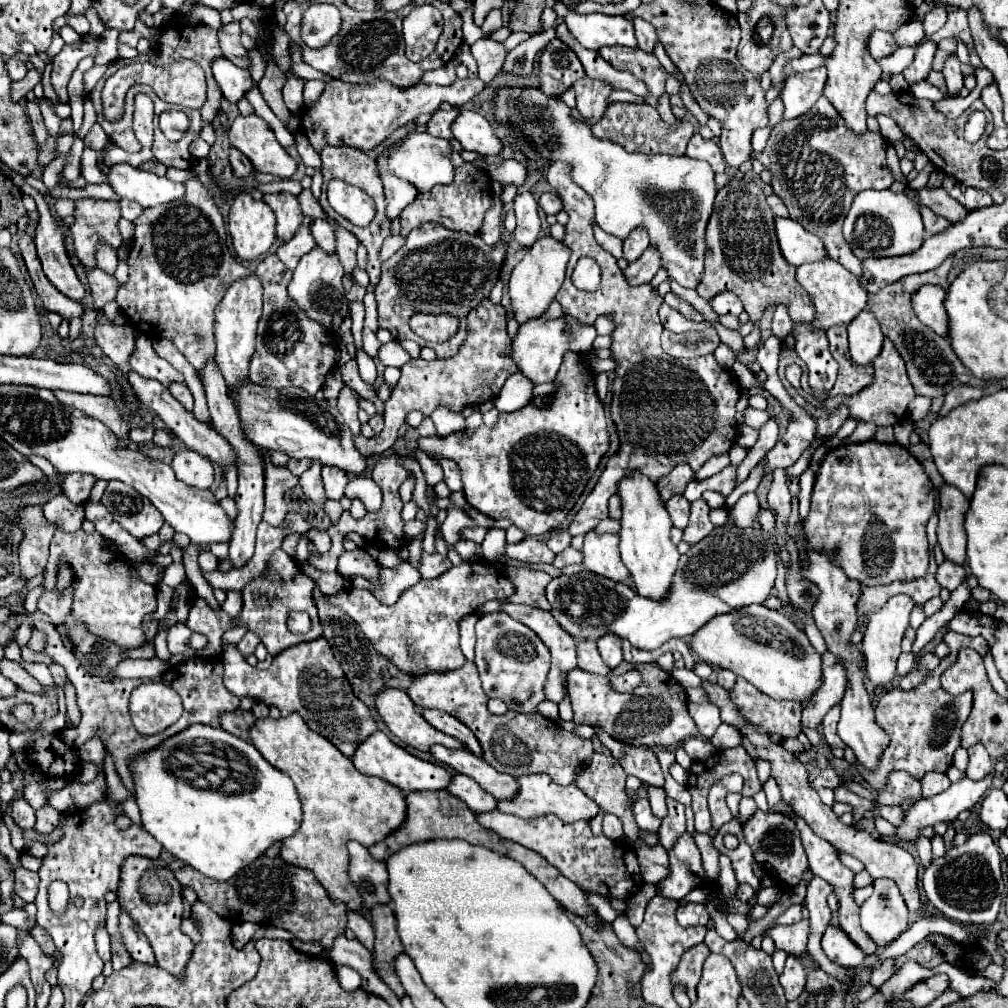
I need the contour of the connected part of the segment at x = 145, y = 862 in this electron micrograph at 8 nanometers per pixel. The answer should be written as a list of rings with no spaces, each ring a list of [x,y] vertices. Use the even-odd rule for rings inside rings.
[[[144,856],[126,858],[126,862],[122,866],[122,874],[120,874],[120,886],[118,886],[120,904],[122,904],[122,908],[126,908],[130,912],[130,916],[136,920],[140,930],[150,940],[156,962],[172,976],[184,978],[184,968],[190,962],[190,952],[194,952],[194,942],[180,930],[182,912],[184,912],[182,898],[170,898],[166,902],[152,902],[152,904],[150,904],[150,900],[142,900],[142,892],[138,892],[138,880],[142,880],[142,872],[156,872],[150,858],[144,858]]]

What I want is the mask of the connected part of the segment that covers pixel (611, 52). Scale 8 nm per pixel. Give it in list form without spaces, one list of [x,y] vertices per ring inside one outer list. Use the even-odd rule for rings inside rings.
[[[600,48],[600,56],[616,70],[628,70],[650,88],[650,96],[660,97],[665,93],[669,74],[656,60],[654,54],[646,54],[640,48]]]

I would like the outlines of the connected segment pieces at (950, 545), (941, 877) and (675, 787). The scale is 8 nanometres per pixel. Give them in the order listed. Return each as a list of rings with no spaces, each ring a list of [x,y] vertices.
[[[942,484],[938,490],[938,542],[946,560],[964,564],[966,562],[966,532],[964,516],[970,508],[968,498],[954,486]]]
[[[976,832],[970,834],[968,840],[962,846],[954,846],[950,848],[942,858],[934,860],[922,876],[922,888],[926,898],[932,902],[932,906],[942,912],[944,916],[948,916],[950,920],[956,922],[966,922],[966,924],[992,924],[998,916],[1004,892],[1006,892],[1006,882],[1002,878],[1000,872],[1000,852],[998,846],[994,844],[994,840],[990,838],[988,832]]]
[[[668,774],[668,778],[666,778],[666,794],[670,796],[670,798],[674,798],[674,800],[678,800],[680,804],[684,804],[684,806],[690,806],[690,794],[686,792],[686,786],[682,786],[682,784],[676,784],[676,780]]]

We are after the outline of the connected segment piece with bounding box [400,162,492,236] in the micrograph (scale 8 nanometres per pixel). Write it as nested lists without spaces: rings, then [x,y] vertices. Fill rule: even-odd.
[[[470,162],[462,166],[462,172],[456,172],[456,180],[450,186],[434,186],[428,194],[418,194],[418,198],[404,208],[400,214],[400,234],[408,236],[410,230],[418,228],[424,222],[438,222],[444,224],[448,230],[478,234],[478,228],[482,226],[484,212],[492,206],[492,194],[490,194],[490,176],[482,170],[476,170]]]

